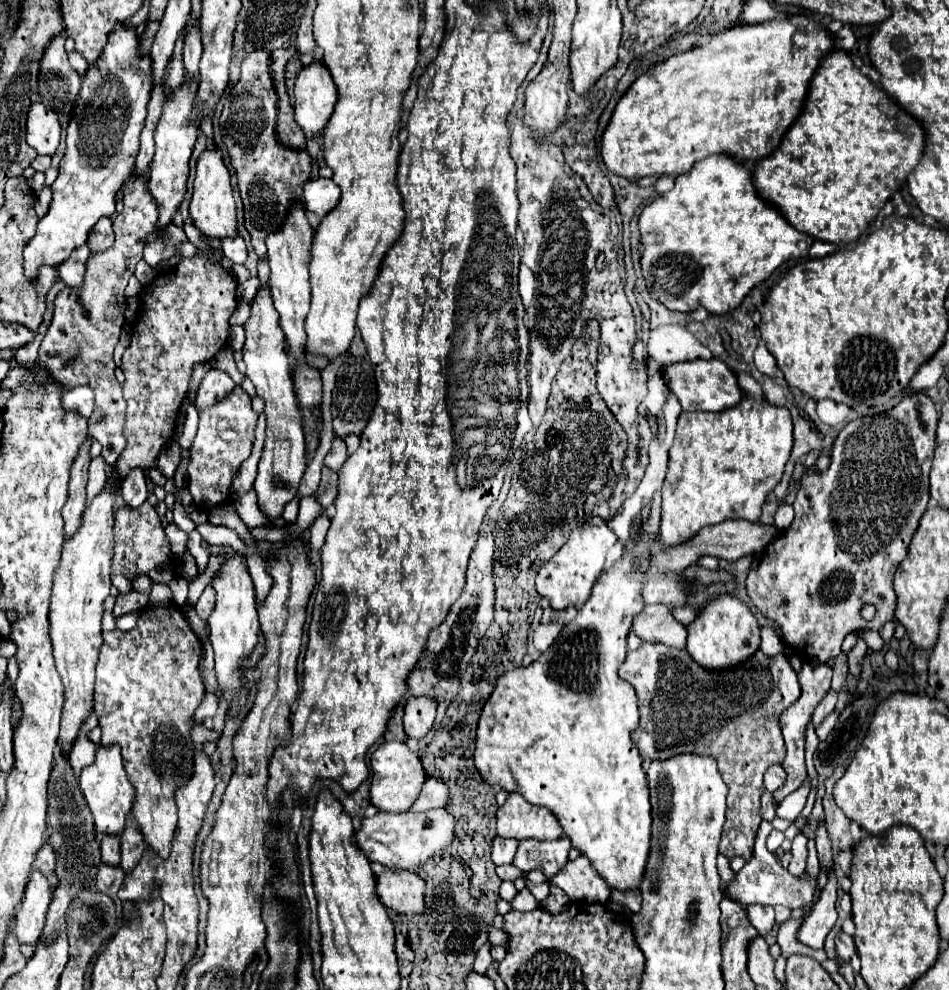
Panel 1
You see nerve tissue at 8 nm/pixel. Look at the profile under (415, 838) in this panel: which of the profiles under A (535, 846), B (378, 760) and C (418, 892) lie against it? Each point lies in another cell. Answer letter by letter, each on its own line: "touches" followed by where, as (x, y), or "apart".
A: apart
B: touches (394, 811)
C: touches (399, 868)

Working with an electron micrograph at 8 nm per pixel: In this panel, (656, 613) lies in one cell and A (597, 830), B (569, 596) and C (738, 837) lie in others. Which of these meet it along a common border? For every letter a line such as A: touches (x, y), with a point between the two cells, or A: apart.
A: touches (637, 615)
B: apart
C: touches (664, 644)

